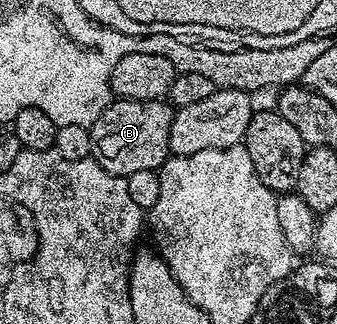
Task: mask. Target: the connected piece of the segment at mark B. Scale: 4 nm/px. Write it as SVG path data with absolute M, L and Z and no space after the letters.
M113 100L102 111L100 118L90 126L92 157L106 171L119 177L134 175L134 171L159 170L168 160L170 150L170 123L173 106L167 100L125 101Z

